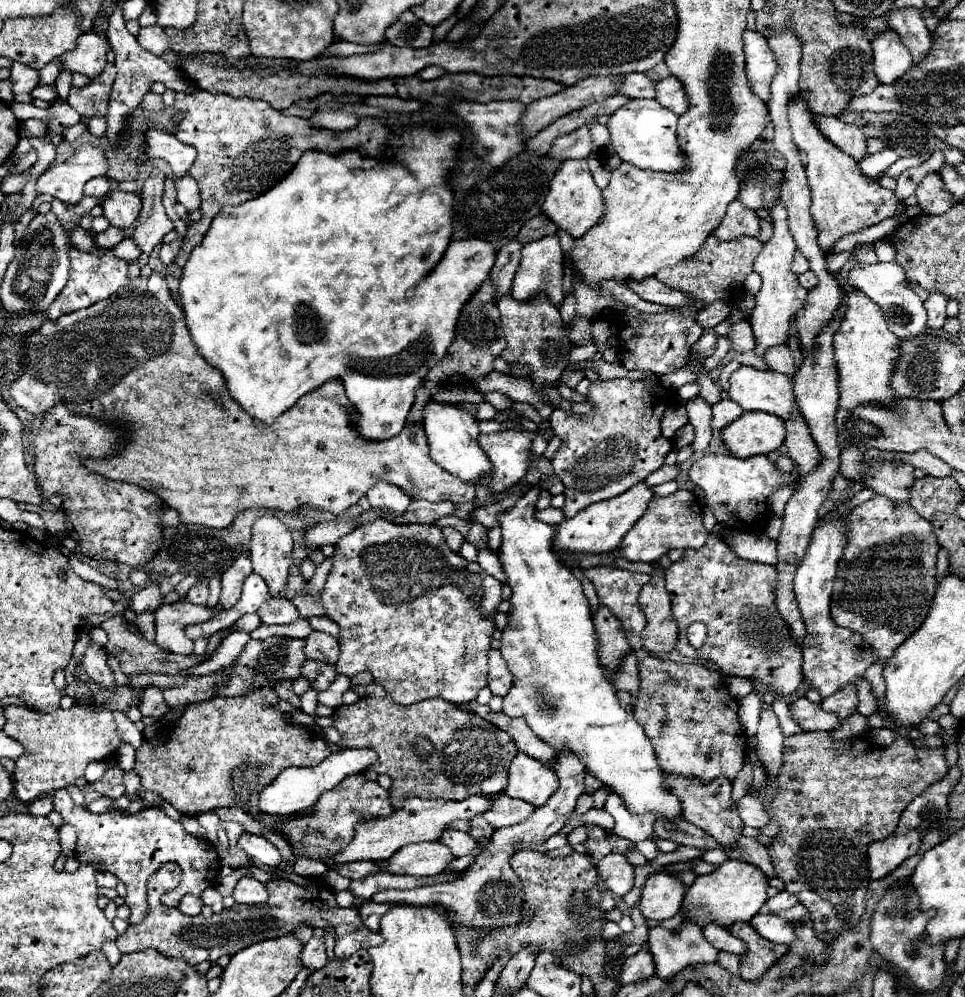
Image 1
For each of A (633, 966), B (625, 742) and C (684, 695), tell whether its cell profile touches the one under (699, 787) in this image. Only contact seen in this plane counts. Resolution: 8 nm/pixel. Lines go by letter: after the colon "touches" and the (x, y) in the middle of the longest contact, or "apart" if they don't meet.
A: apart
B: touches (672, 794)
C: touches (698, 777)

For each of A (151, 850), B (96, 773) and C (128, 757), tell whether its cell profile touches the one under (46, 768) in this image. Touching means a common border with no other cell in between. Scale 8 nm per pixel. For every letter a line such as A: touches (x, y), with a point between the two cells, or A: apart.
A: touches (57, 790)
B: touches (92, 762)
C: touches (116, 750)

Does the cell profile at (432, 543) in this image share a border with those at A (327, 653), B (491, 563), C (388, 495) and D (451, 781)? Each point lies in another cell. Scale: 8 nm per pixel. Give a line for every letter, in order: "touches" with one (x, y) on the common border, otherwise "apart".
A: touches (339, 650)
B: touches (486, 571)
C: touches (395, 522)
D: touches (423, 700)

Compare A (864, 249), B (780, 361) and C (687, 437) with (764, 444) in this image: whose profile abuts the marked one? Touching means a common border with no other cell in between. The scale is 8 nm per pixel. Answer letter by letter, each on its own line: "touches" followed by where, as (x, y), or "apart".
A: apart
B: apart
C: apart

